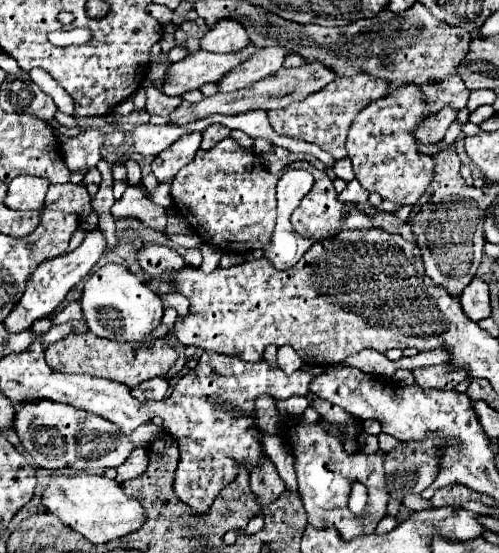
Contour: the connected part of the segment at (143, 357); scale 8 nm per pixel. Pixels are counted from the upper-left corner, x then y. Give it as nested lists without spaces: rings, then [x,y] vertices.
[[[89,332],[81,335],[69,334],[66,338],[47,346],[45,360],[51,368],[61,370],[61,374],[91,374],[91,376],[111,378],[133,388],[139,382],[143,382],[143,378],[167,374],[177,360],[177,352],[167,344],[165,338],[159,338],[157,342],[153,342],[153,346],[129,346],[127,342],[97,338],[95,334]]]

